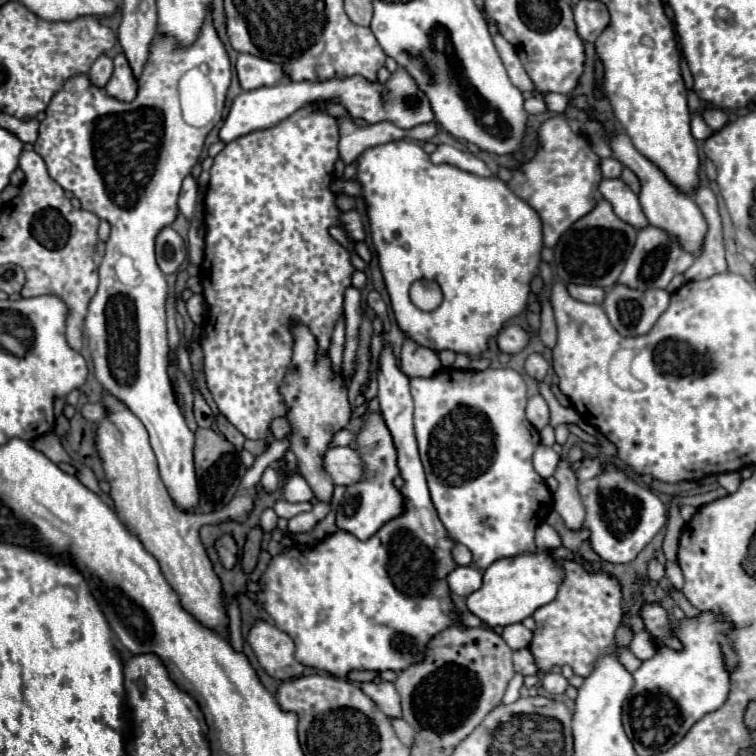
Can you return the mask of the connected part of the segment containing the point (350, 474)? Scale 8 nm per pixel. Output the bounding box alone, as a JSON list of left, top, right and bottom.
[324,446,362,486]

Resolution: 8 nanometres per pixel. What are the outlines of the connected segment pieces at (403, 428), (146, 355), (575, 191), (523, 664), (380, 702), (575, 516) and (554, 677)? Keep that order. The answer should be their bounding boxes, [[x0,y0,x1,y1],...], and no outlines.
[[256,344,458,678],[34,8,232,512],[508,116,600,248],[514,648,538,676],[360,682,402,718],[552,458,584,530],[542,672,568,696]]

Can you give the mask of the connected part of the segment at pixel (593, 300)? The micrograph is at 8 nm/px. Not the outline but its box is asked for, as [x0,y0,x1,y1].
[568,284,606,304]

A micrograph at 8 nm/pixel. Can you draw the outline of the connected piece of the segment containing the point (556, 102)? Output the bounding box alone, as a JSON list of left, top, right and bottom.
[544,92,570,114]

